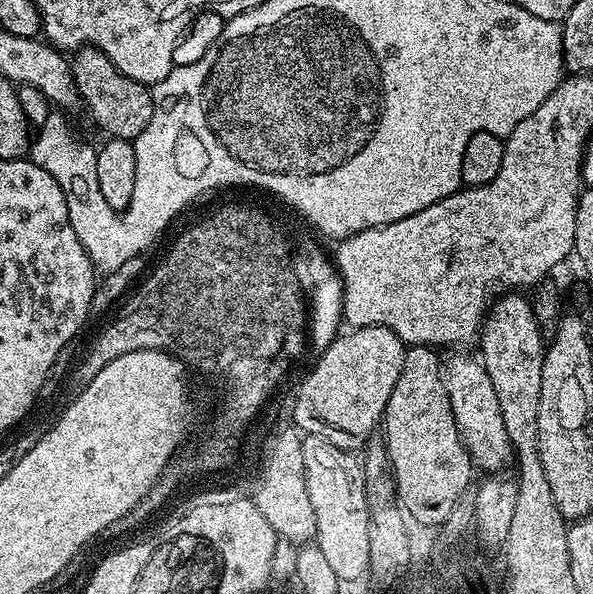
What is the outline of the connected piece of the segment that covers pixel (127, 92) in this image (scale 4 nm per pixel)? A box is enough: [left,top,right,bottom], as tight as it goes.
[71,45,154,140]

